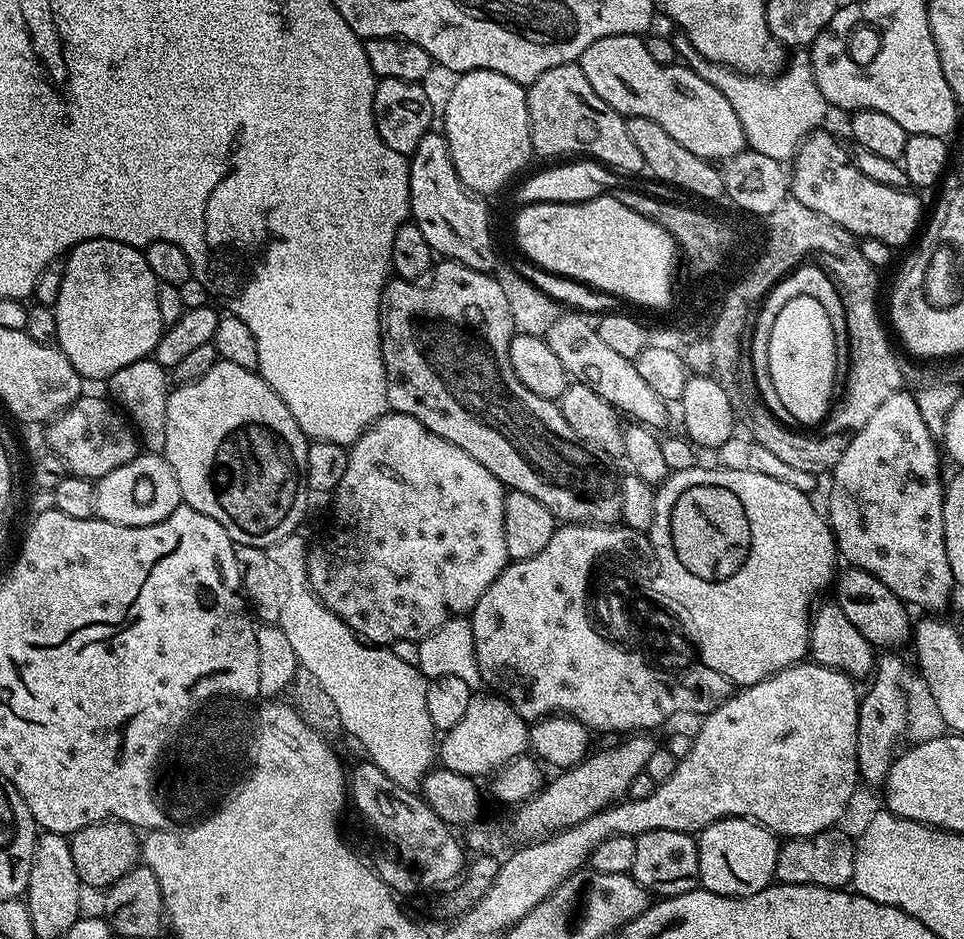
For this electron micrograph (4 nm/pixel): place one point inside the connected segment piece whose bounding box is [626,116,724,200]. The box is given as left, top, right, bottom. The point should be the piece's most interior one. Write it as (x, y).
(671, 164)

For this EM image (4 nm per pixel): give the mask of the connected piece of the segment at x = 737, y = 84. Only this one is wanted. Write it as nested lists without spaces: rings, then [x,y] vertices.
[[[675,29],[673,33],[670,39],[679,59],[710,83],[710,86],[714,86],[730,103],[742,125],[745,143],[751,151],[781,162],[791,161],[801,142],[812,132],[810,130],[820,125],[827,112],[830,112],[830,106],[814,79],[811,57],[807,53],[795,53],[795,57],[789,59],[786,69],[775,76],[763,77],[710,62],[704,55],[698,54],[683,31]]]

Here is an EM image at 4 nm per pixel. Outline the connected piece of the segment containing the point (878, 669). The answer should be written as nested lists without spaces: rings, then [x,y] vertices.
[[[880,655],[874,664],[874,684],[861,697],[857,705],[856,715],[856,764],[859,779],[868,776],[868,772],[880,772],[880,776],[888,776],[889,767],[896,756],[894,750],[898,740],[903,739],[906,729],[906,695],[900,680],[902,678],[902,662],[892,655]]]

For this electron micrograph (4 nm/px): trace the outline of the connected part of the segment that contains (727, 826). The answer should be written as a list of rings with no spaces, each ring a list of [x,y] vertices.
[[[726,816],[698,833],[699,887],[719,896],[758,894],[773,883],[780,844],[776,833],[754,820],[742,816]]]

